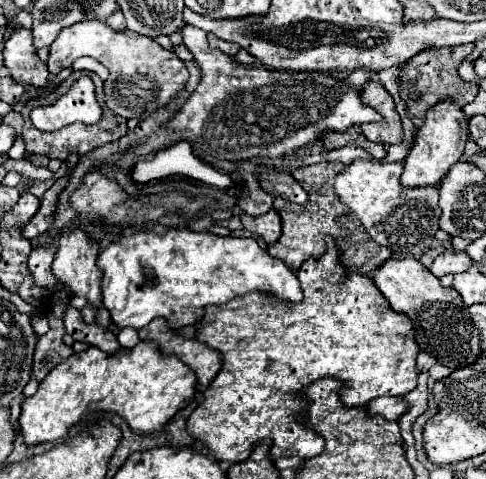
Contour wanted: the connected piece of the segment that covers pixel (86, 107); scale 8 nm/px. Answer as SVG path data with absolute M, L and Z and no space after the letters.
M82 76L74 86L50 106L38 106L30 114L36 128L44 128L46 132L60 130L68 124L96 124L102 118L102 108L94 94L94 84L88 76Z

